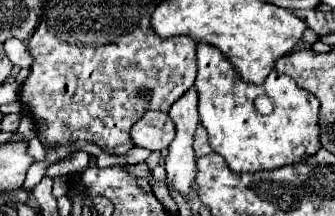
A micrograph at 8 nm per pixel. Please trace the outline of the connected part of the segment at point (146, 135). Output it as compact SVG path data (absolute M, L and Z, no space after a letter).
M148 110L130 130L134 146L154 150L164 150L174 140L174 122L164 112Z

